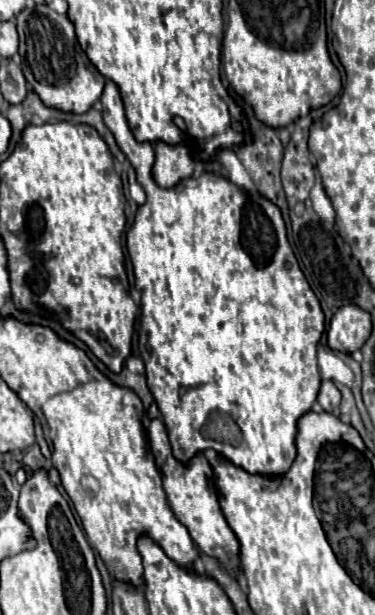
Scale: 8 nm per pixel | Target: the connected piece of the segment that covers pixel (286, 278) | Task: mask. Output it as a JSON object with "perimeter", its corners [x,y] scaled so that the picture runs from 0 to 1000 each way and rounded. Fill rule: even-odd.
{"perimeter":[[[283,132],[277,138],[277,151],[272,151],[272,190],[283,207],[304,216],[304,226],[315,233],[315,239],[325,242],[325,249],[336,252],[336,259],[352,265],[363,285],[368,285],[368,298],[384,304],[389,311],[389,330],[368,337],[363,353],[352,369],[336,379],[336,402],[357,431],[357,447],[363,447],[363,467],[379,473],[373,486],[379,486],[379,522],[373,522],[373,580],[384,584],[389,593],[389,616],[395,616],[395,629],[421,655],[421,665],[432,672],[432,681],[443,688],[448,698],[448,711],[459,720],[459,737],[475,750],[496,753],[517,737],[544,733],[549,727],[571,730],[576,737],[587,737],[592,743],[613,746],[624,756],[656,763],[661,769],[693,769],[693,772],[747,772],[763,769],[768,759],[779,756],[784,743],[789,743],[789,685],[800,678],[800,672],[816,672],[821,665],[832,665],[848,633],[853,633],[853,603],[848,603],[848,590],[843,590],[843,561],[853,545],[864,541],[864,509],[853,499],[853,489],[843,489],[843,480],[832,476],[784,411],[779,402],[768,395],[763,385],[763,366],[752,356],[747,340],[704,320],[661,320],[667,314],[656,314],[645,304],[624,301],[613,291],[576,285],[576,281],[539,281],[528,291],[501,288],[485,291],[475,301],[453,304],[453,307],[432,307],[416,301],[411,288],[405,288],[405,268],[411,268],[411,242],[405,233],[384,229],[368,233],[357,226],[357,220],[341,210],[341,197],[331,187],[331,174],[325,174],[325,161],[315,151],[315,141],[304,132]],[[565,672],[603,672],[619,685],[629,685],[629,691],[645,701],[645,714],[619,724],[619,720],[597,720],[597,717],[571,717],[571,714],[549,714],[539,707],[539,694],[555,688]]]}

